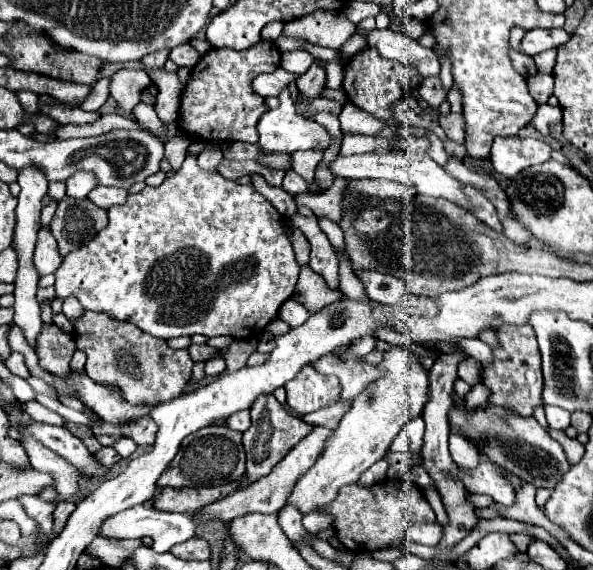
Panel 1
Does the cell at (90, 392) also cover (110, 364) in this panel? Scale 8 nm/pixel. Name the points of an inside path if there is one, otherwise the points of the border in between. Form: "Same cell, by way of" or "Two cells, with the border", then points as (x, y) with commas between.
Two cells, with the border (83, 373), (89, 376), (95, 383), (116, 388), (127, 403), (152, 406)

